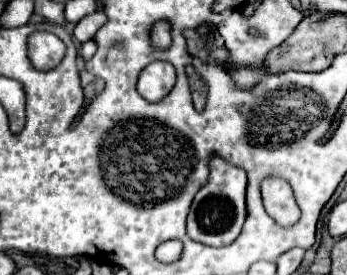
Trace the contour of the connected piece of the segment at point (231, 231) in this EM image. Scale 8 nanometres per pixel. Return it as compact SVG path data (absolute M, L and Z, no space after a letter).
M211 155L209 157L209 181L195 195L191 213L187 219L189 237L204 245L211 245L211 247L231 245L241 233L241 227L245 223L247 215L245 196L246 172L219 155Z

